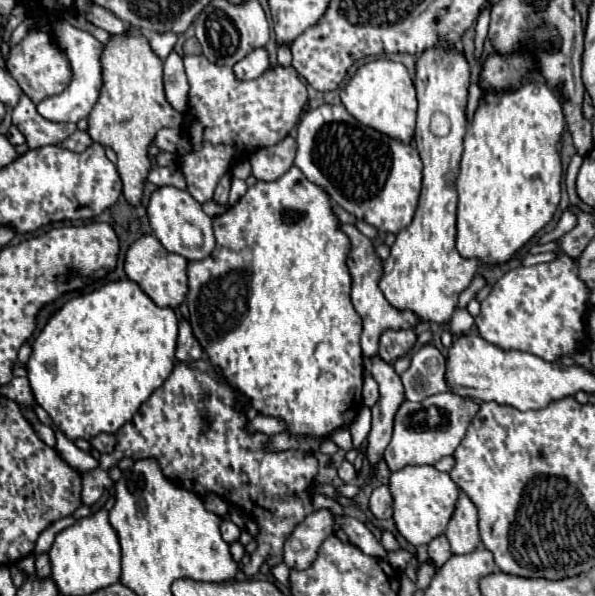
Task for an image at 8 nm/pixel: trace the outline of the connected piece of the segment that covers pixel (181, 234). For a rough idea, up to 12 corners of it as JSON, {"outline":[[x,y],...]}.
{"outline":[[157,188],[147,206],[169,252],[203,260],[211,218],[187,190]]}

